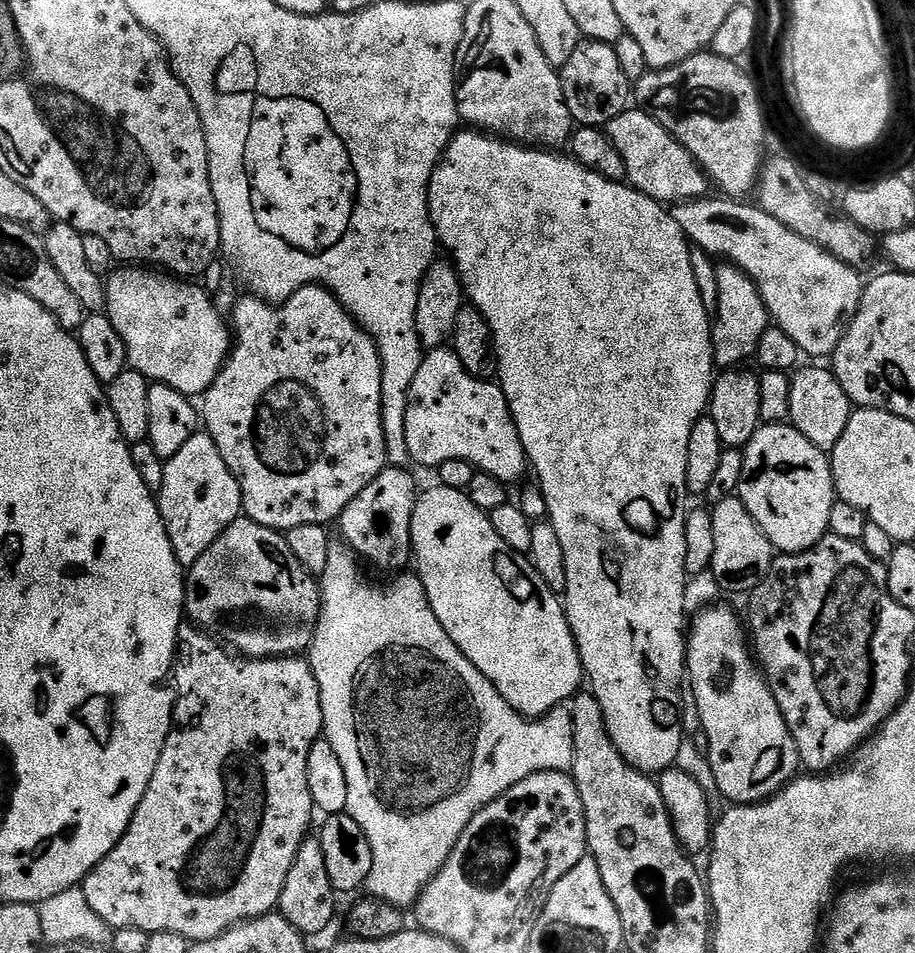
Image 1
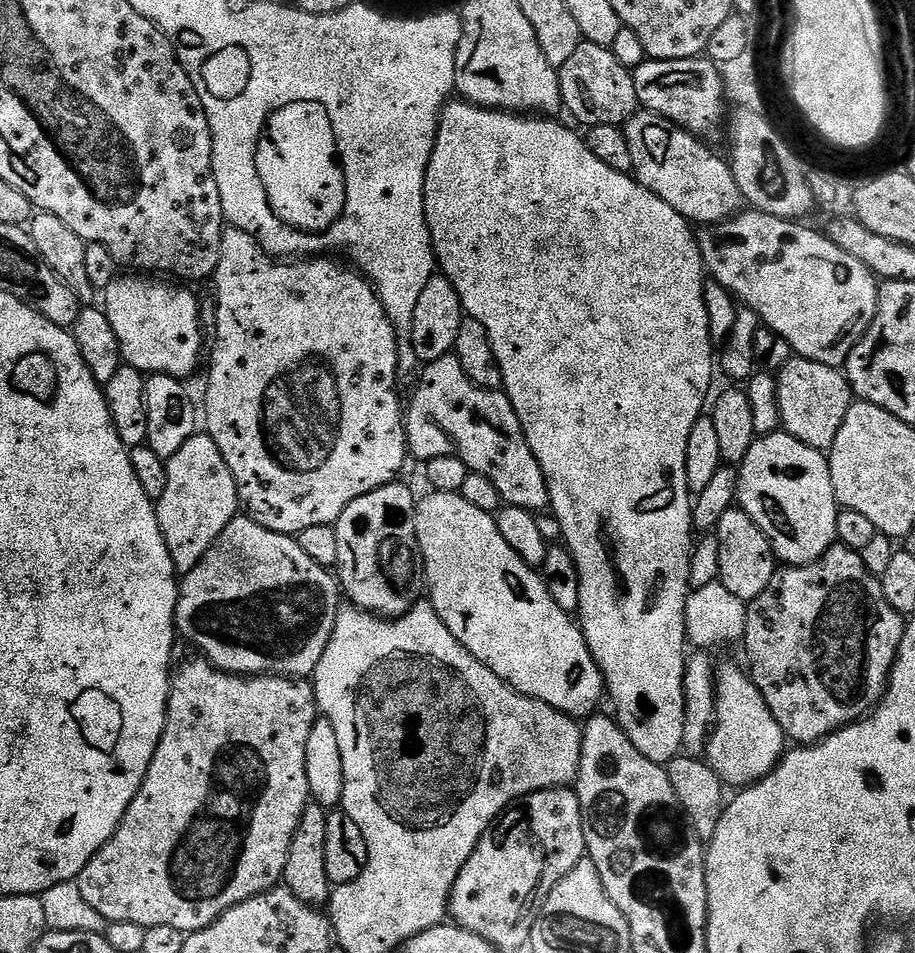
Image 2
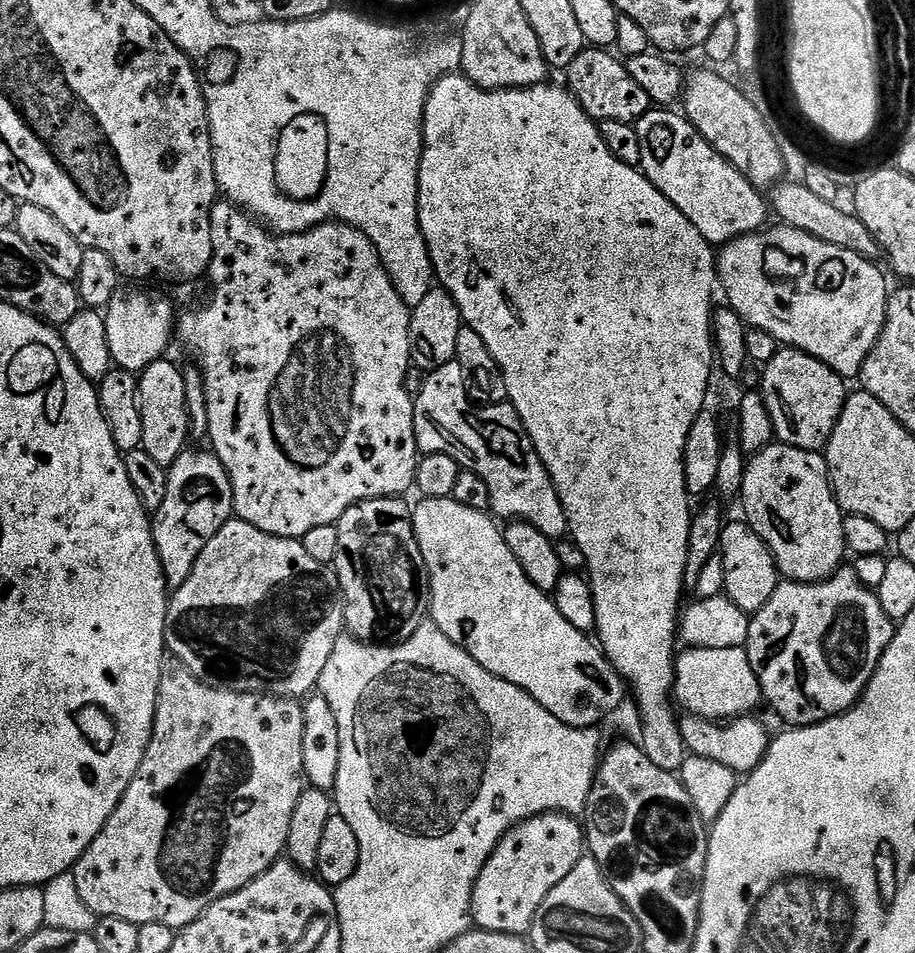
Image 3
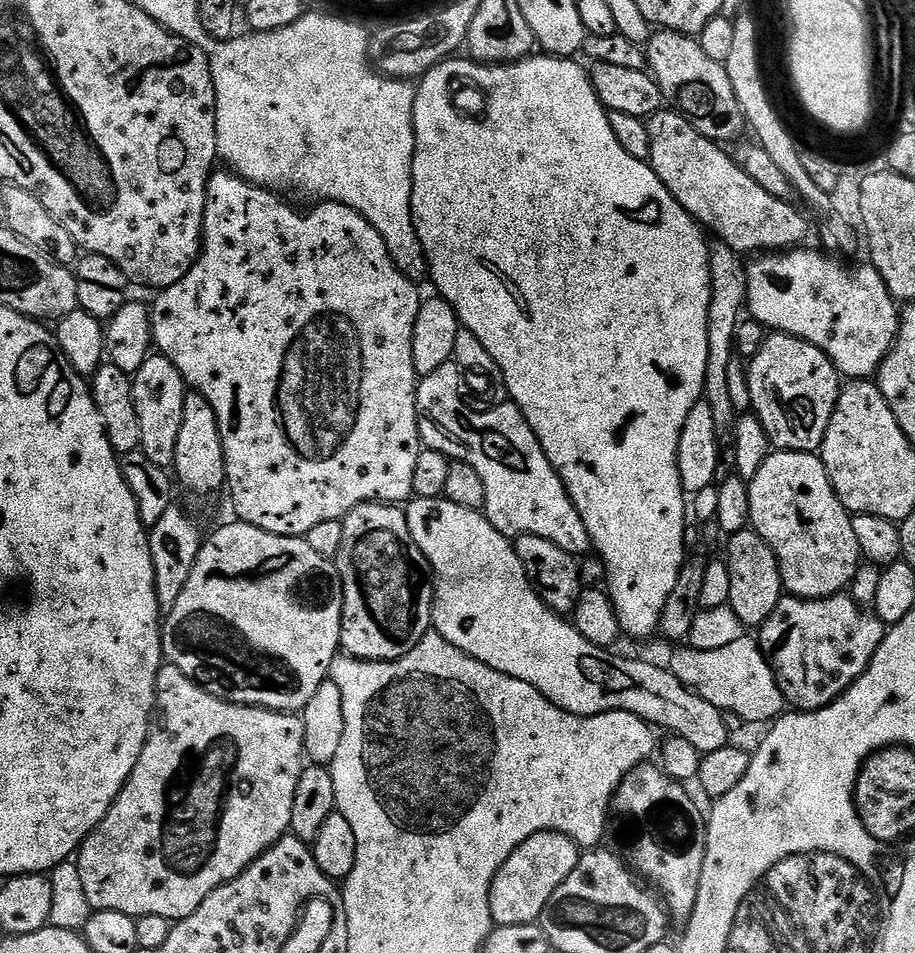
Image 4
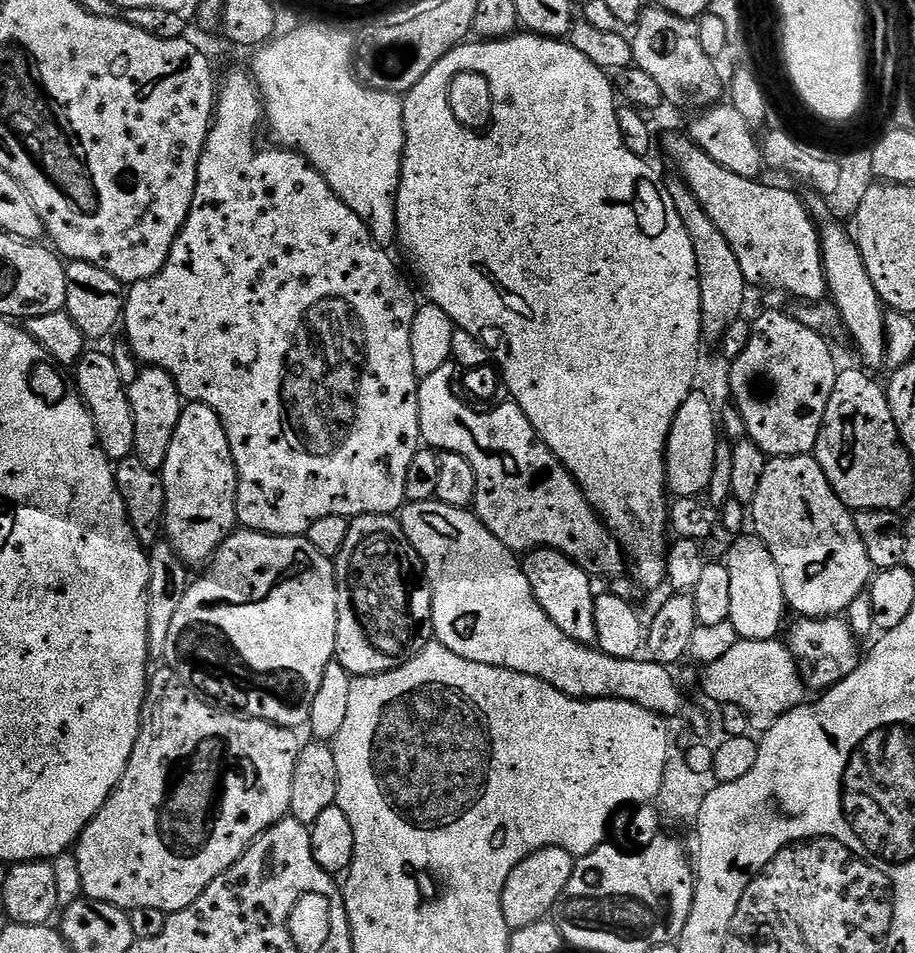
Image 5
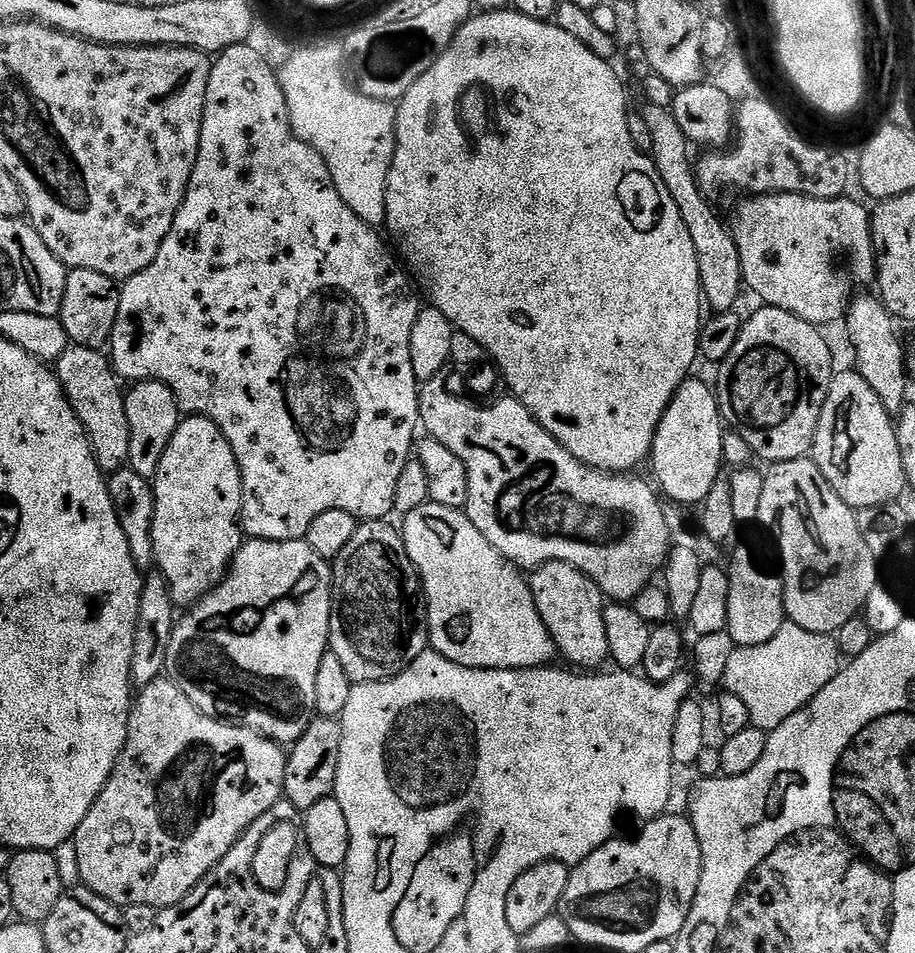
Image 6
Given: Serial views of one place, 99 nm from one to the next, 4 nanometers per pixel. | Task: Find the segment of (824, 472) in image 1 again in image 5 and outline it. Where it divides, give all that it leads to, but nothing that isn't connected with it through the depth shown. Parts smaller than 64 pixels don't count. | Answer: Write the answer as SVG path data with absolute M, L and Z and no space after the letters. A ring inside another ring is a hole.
M811 455L781 456L779 458L769 459L768 465L766 466L766 470L764 471L764 474L762 476L762 482L758 486L758 494L756 495L756 497L754 498L754 502L750 506L750 520L752 524L753 522L756 523L756 528L754 528L755 535L759 536L760 541L764 543L764 545L767 546L767 548L770 550L770 554L772 555L772 557L774 558L774 562L778 566L778 574L782 578L782 590L784 591L785 605L787 605L787 607L791 609L791 611L793 608L793 610L797 612L795 614L797 617L807 618L809 620L823 620L825 618L839 617L841 614L847 613L848 608L851 606L851 603L854 602L854 600L858 598L860 595L864 594L866 592L866 589L869 587L870 581L874 575L874 569L873 569L872 563L870 562L870 558L866 554L866 546L862 542L862 538L860 537L860 535L858 534L858 530L856 529L856 517L850 511L848 505L844 504L843 502L840 501L839 498L837 498L836 491L833 490L833 488L830 486L830 482L826 478L826 474L822 470L822 466Z

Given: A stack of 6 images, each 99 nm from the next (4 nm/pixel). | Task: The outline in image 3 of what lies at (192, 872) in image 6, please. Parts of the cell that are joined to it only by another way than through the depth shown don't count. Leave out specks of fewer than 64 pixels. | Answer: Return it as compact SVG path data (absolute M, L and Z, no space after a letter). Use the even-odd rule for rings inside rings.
M176 666L173 672L172 669L165 671L164 675L160 678L160 689L158 690L158 702L156 703L156 717L154 718L154 726L152 727L152 737L150 738L150 746L142 758L142 766L138 766L138 774L134 774L130 786L126 790L126 794L118 802L114 814L110 814L110 818L106 822L106 826L98 834L98 838L94 838L94 842L90 842L86 854L82 854L82 858L71 871L74 882L78 882L78 894L82 894L82 902L86 902L86 906L90 906L90 910L94 910L97 918L105 916L109 916L110 918L126 918L126 922L134 922L139 925L149 924L150 922L162 922L162 926L170 926L179 930L186 927L187 924L194 923L209 906L214 902L218 902L218 898L226 898L230 894L242 890L242 886L254 882L254 878L258 878L258 874L265 872L274 861L281 859L285 855L288 846L290 817L294 815L294 806L298 806L298 798L304 793L306 787L304 767L302 766L303 729L304 710L295 699L287 696L269 696L262 692L235 692L229 688L216 688L213 684L202 683L191 670L184 666Z

